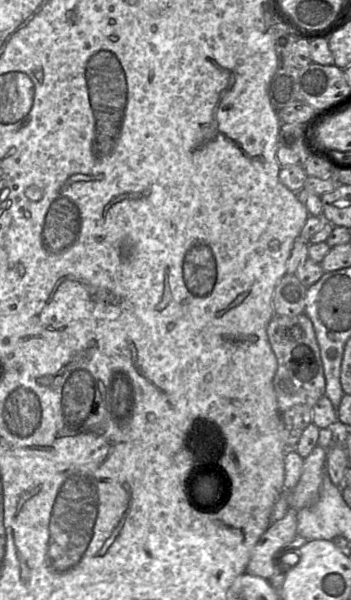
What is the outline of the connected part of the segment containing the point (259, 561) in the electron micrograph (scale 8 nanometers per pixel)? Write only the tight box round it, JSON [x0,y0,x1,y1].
[245,508,297,580]

